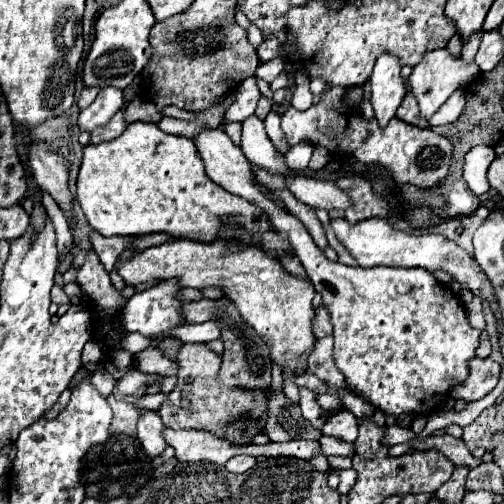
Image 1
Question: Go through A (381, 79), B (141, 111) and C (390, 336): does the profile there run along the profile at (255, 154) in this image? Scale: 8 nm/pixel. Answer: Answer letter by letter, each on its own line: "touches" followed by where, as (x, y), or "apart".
A: apart
B: apart
C: touches (245, 155)

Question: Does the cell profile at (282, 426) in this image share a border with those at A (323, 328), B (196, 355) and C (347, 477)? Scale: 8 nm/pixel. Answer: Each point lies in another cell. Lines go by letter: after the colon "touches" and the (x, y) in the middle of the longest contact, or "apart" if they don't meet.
A: apart
B: touches (267, 415)
C: apart

